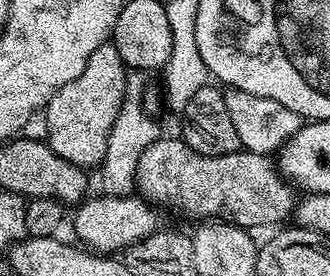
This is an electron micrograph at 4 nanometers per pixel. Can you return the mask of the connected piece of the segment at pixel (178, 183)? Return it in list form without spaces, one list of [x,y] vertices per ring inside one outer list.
[[[159,137],[142,153],[137,163],[135,190],[157,208],[169,207],[170,210],[181,211],[184,215],[197,215],[197,220],[200,221],[225,217],[227,222],[245,229],[268,227],[271,223],[283,224],[291,220],[298,202],[293,184],[280,174],[277,160],[271,154],[259,155],[256,152],[239,149],[226,153],[225,156],[203,156],[202,153],[196,153],[180,137]]]

